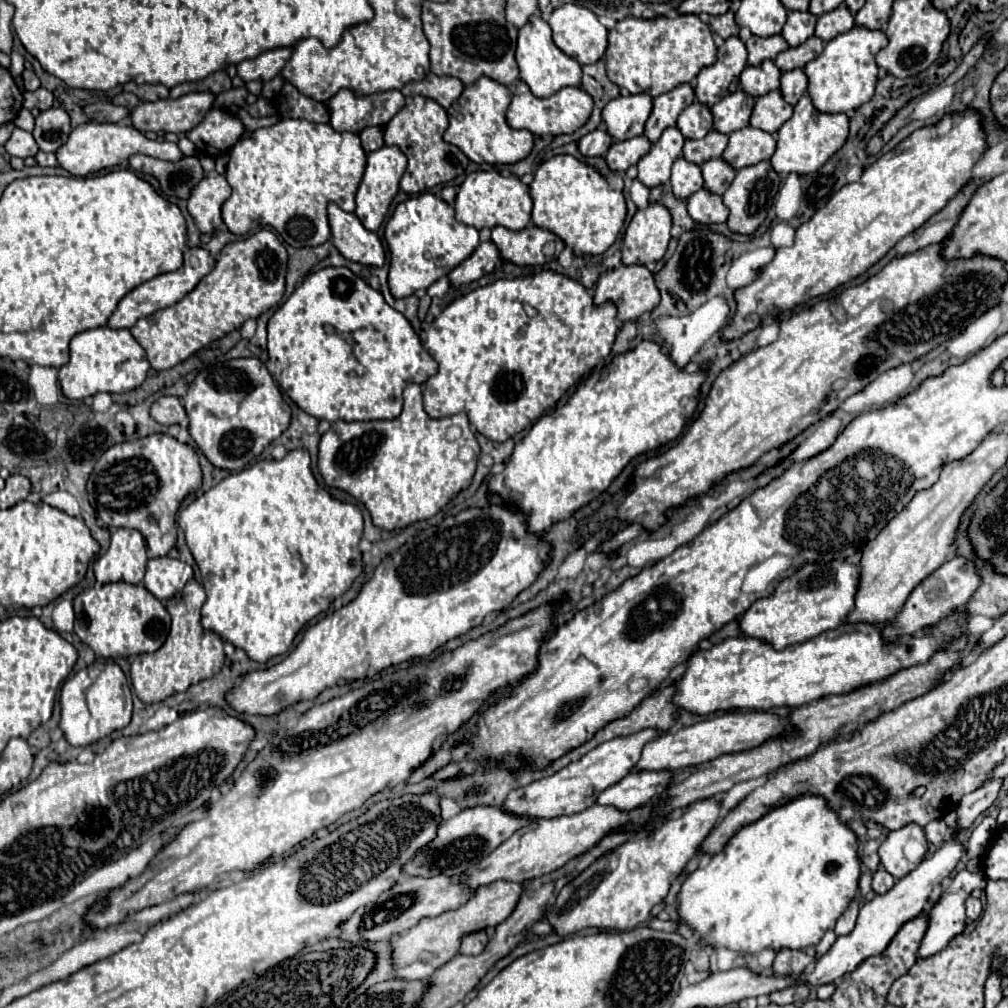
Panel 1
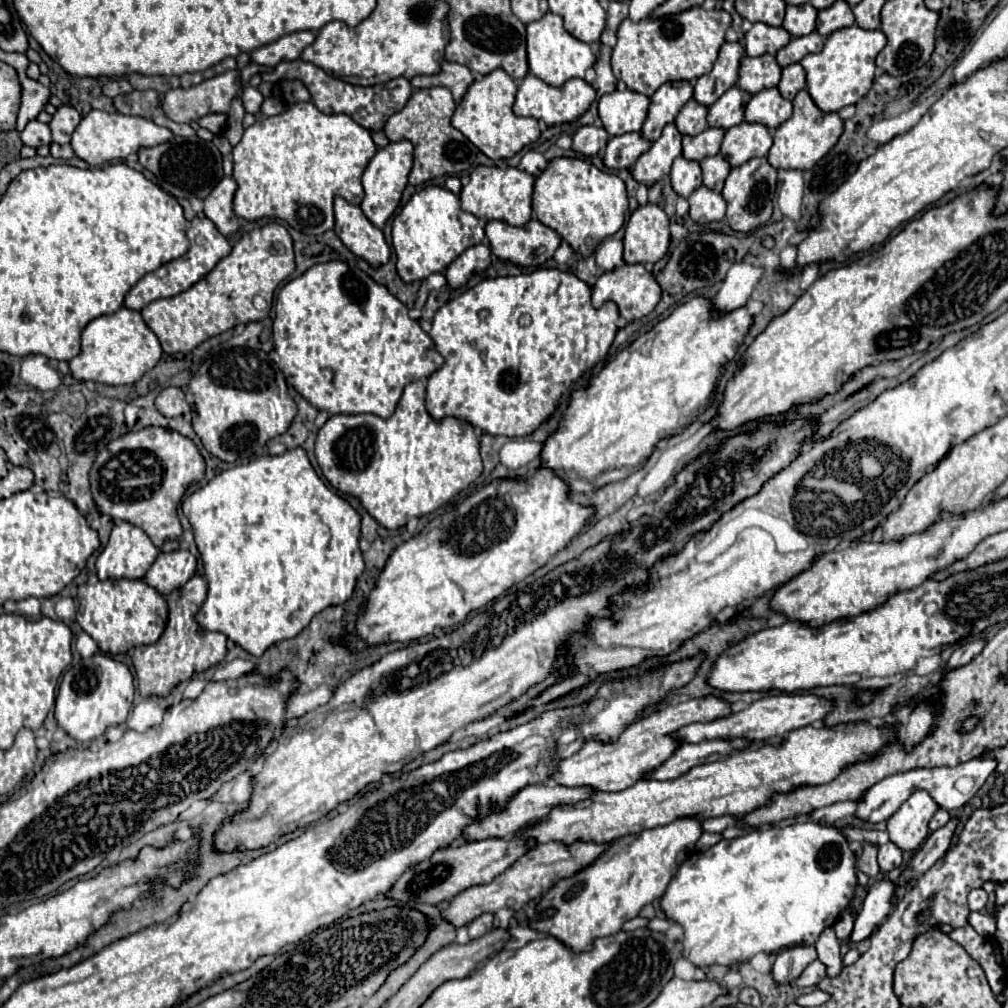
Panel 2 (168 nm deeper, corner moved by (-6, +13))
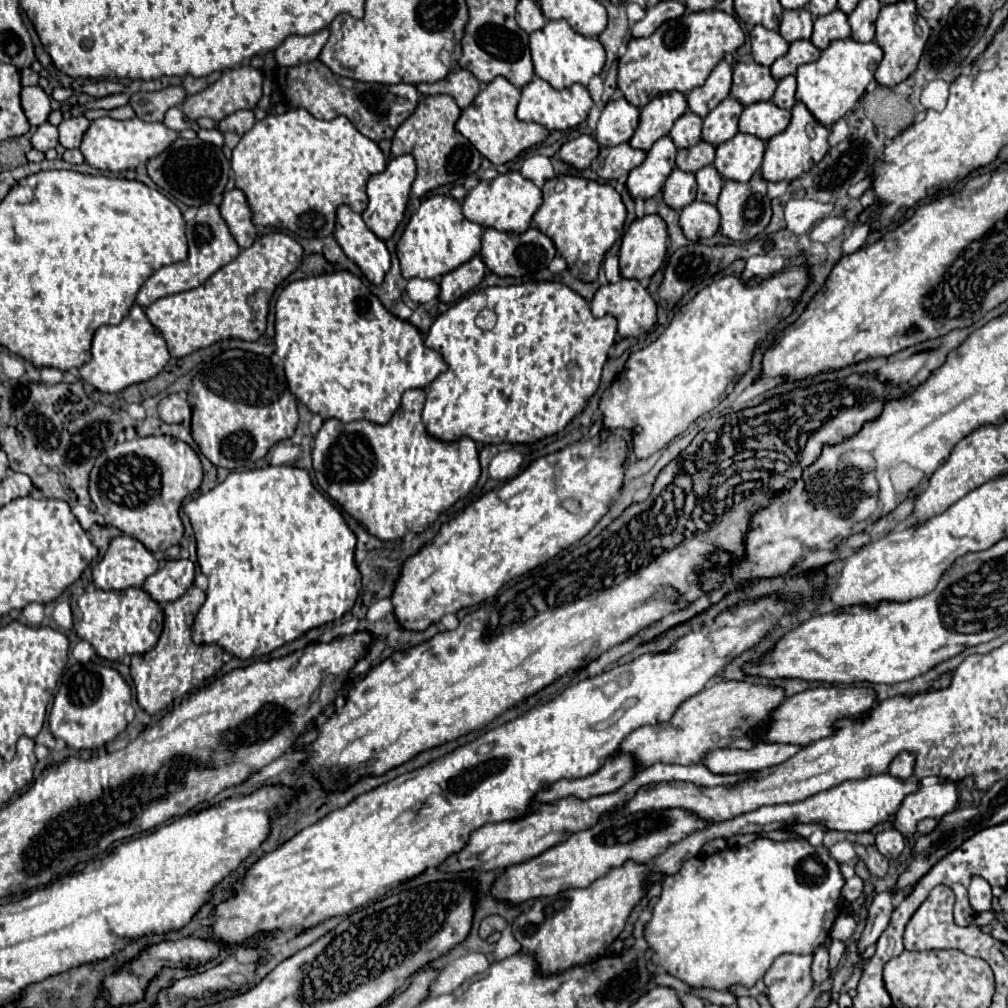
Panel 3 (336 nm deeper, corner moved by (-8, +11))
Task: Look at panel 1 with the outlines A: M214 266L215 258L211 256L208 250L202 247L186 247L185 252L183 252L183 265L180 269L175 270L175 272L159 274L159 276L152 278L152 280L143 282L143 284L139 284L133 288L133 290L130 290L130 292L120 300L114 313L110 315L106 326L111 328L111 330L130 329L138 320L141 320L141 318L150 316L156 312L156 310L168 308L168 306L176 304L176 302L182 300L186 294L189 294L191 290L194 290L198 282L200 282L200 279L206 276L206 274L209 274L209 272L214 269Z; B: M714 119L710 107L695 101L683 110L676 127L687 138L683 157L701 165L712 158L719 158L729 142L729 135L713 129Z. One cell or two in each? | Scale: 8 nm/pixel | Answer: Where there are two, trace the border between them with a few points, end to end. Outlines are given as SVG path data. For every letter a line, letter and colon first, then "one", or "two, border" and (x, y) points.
A: one
B: two, border (712, 128), (703, 137), (687, 139)

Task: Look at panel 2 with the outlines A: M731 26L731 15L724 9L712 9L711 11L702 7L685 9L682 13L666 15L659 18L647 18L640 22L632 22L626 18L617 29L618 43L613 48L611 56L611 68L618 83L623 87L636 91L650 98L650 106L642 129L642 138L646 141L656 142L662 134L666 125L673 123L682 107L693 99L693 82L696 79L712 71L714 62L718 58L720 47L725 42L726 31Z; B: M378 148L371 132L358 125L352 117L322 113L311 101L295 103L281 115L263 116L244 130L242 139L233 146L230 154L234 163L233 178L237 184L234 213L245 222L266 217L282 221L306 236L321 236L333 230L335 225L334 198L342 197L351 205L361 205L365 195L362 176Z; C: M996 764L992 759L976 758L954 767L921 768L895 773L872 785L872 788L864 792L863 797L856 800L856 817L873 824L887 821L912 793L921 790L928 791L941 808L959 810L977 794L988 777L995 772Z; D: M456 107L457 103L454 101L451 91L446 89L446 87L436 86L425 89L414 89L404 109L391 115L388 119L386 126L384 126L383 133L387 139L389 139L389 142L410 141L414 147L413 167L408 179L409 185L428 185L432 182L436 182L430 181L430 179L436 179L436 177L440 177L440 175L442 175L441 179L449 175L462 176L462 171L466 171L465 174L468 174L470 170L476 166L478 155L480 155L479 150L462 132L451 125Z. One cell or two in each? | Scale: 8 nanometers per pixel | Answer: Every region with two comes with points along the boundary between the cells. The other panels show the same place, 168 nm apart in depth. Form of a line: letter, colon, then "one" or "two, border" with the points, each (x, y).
A: two, border (691, 83), (687, 80), (664, 82), (651, 95), (651, 98)
B: one
C: one
D: one

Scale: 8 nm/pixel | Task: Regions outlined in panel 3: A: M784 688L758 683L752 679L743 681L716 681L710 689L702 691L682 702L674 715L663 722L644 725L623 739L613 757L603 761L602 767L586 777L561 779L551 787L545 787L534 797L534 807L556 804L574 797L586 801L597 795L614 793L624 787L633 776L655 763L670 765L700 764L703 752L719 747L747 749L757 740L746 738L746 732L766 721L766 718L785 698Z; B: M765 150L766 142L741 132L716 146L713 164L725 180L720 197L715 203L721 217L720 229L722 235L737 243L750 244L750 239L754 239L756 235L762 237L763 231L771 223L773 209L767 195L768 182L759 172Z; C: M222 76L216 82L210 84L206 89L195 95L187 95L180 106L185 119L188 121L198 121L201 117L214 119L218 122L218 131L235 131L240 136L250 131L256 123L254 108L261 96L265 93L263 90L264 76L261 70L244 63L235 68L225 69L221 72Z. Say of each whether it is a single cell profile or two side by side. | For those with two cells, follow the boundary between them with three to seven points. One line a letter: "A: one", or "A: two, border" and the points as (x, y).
A: two, border (613, 756), (628, 755), (632, 761), (632, 772), (634, 774)
B: two, border (758, 172), (746, 182), (733, 179), (725, 180)
C: two, border (253, 110), (251, 108), (241, 108), (232, 114), (228, 114), (218, 122)

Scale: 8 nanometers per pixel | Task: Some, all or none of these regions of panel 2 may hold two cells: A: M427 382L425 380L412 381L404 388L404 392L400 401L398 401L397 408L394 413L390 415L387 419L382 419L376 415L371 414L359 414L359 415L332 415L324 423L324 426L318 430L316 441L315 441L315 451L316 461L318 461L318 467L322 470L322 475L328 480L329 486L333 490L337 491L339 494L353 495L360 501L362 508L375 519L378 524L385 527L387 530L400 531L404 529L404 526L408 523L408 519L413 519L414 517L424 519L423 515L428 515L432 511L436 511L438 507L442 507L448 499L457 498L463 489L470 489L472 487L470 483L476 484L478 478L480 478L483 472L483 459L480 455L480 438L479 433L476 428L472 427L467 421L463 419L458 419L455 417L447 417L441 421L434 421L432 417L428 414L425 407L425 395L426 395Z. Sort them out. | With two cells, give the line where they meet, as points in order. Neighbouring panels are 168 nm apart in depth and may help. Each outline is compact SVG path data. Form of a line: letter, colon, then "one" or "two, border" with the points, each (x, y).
A: one

